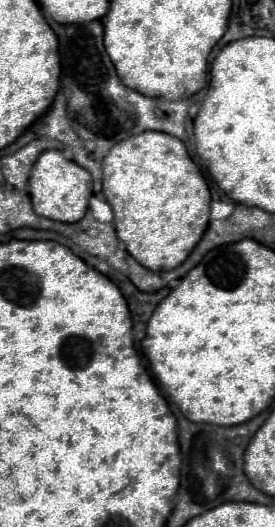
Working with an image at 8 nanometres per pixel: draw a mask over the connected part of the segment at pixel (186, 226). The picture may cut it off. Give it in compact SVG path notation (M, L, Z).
M142 131L142 133L134 135L134 137L128 137L128 139L120 141L120 143L116 143L116 145L108 151L108 155L104 157L103 188L100 193L95 195L102 195L102 197L108 199L108 203L112 205L112 209L114 209L114 227L116 227L116 233L118 233L120 241L126 245L126 251L128 251L140 265L144 265L144 267L148 267L148 269L154 269L154 271L170 271L170 269L176 269L176 267L188 257L188 253L192 251L192 247L200 241L200 237L202 237L202 233L204 233L204 229L206 229L206 225L208 225L208 221L210 221L211 193L204 175L189 156L186 145L184 145L178 137L168 135L168 133L162 133L162 131Z

